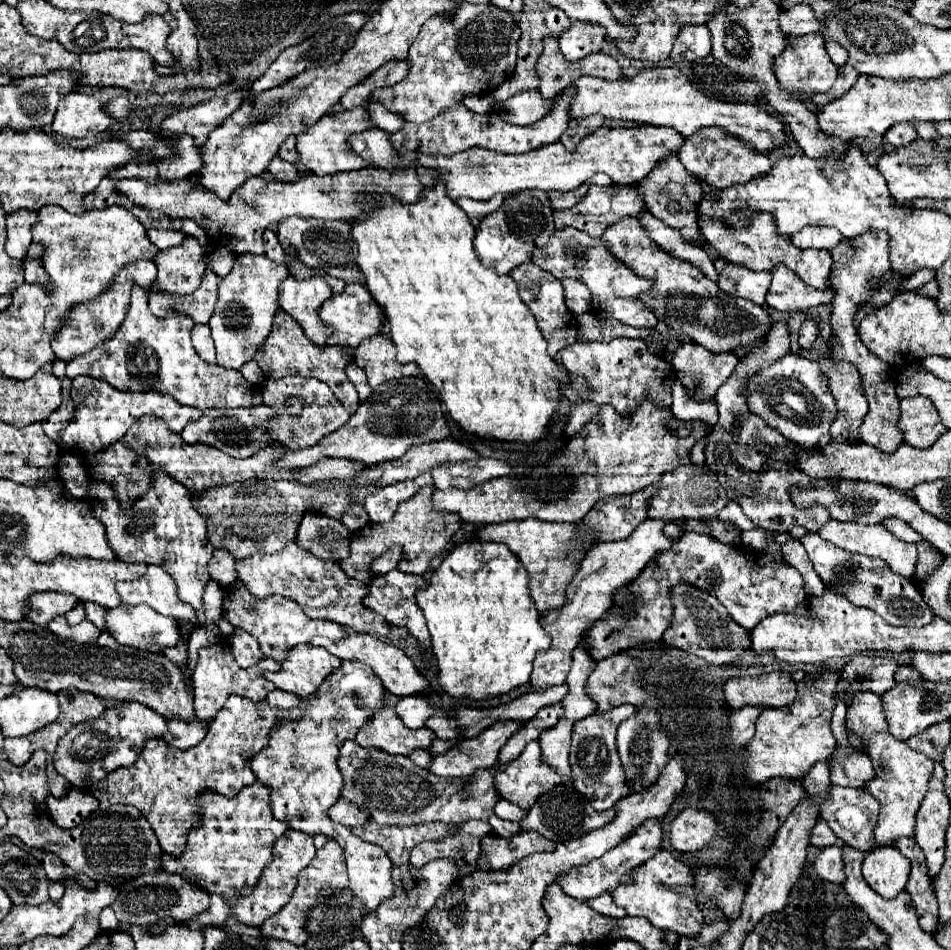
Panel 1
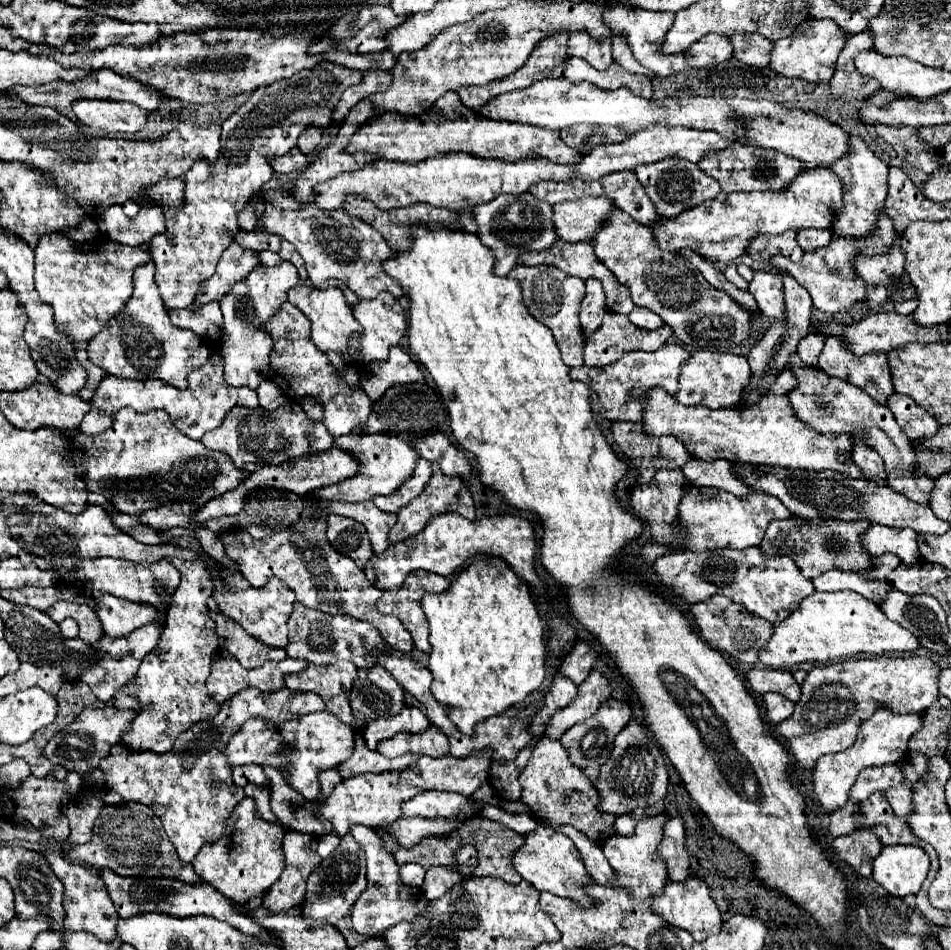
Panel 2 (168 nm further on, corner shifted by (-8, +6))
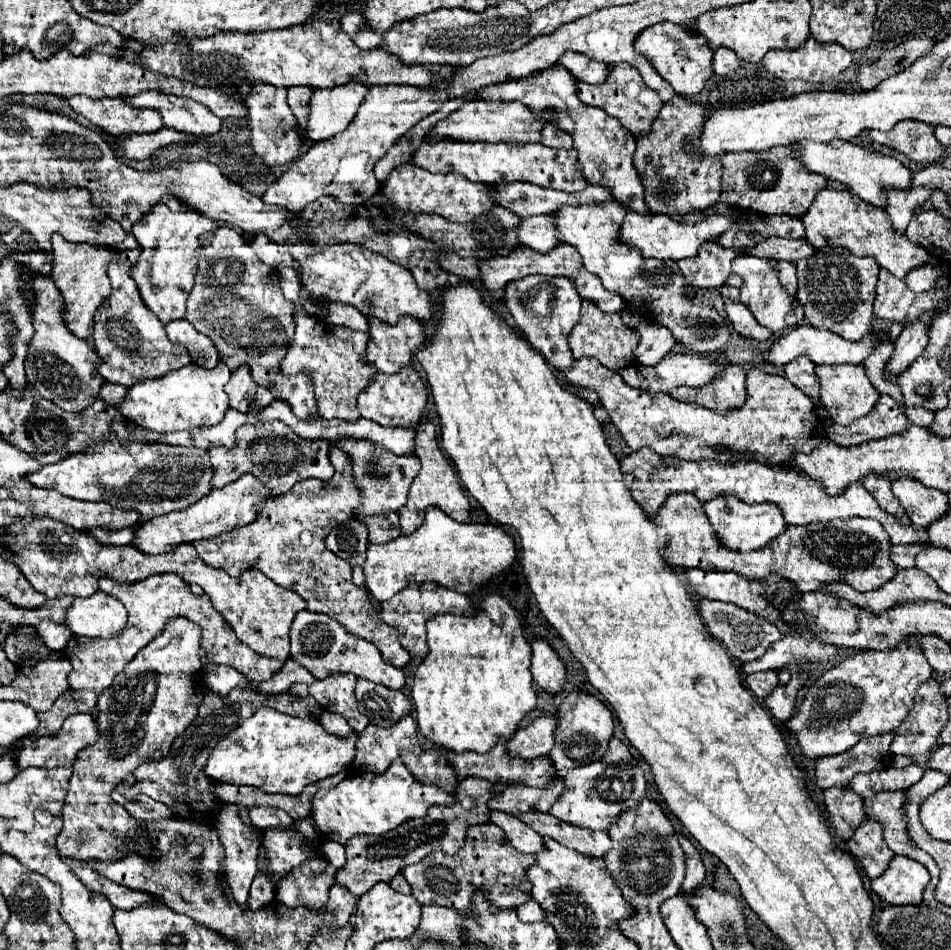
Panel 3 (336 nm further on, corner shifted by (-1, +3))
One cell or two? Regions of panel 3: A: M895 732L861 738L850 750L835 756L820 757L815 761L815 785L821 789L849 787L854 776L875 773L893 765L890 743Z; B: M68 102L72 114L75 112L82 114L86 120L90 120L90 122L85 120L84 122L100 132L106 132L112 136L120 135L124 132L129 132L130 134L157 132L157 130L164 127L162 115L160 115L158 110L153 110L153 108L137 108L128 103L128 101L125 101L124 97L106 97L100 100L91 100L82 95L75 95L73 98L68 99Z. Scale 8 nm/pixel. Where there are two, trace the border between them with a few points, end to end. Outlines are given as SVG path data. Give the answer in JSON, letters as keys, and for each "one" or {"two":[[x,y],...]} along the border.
{"A":"one","B":"one"}

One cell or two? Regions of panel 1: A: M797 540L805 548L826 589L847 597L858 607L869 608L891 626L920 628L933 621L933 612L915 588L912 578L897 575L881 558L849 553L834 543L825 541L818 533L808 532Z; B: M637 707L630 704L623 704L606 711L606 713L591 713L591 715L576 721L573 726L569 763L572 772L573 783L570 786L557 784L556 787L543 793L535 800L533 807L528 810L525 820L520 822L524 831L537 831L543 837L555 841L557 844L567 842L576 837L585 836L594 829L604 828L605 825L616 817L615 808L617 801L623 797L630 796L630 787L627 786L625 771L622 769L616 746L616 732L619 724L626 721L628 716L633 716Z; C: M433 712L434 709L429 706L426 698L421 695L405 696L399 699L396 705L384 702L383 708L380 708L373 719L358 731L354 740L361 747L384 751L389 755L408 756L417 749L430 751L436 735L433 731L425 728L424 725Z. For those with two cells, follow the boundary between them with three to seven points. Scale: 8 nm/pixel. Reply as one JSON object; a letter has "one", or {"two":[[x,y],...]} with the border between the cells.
{"A":"one","B":{"two":[[571,784],[598,811],[613,808]]},"C":{"two":[[394,705],[396,715],[408,728],[420,728],[423,726]]}}

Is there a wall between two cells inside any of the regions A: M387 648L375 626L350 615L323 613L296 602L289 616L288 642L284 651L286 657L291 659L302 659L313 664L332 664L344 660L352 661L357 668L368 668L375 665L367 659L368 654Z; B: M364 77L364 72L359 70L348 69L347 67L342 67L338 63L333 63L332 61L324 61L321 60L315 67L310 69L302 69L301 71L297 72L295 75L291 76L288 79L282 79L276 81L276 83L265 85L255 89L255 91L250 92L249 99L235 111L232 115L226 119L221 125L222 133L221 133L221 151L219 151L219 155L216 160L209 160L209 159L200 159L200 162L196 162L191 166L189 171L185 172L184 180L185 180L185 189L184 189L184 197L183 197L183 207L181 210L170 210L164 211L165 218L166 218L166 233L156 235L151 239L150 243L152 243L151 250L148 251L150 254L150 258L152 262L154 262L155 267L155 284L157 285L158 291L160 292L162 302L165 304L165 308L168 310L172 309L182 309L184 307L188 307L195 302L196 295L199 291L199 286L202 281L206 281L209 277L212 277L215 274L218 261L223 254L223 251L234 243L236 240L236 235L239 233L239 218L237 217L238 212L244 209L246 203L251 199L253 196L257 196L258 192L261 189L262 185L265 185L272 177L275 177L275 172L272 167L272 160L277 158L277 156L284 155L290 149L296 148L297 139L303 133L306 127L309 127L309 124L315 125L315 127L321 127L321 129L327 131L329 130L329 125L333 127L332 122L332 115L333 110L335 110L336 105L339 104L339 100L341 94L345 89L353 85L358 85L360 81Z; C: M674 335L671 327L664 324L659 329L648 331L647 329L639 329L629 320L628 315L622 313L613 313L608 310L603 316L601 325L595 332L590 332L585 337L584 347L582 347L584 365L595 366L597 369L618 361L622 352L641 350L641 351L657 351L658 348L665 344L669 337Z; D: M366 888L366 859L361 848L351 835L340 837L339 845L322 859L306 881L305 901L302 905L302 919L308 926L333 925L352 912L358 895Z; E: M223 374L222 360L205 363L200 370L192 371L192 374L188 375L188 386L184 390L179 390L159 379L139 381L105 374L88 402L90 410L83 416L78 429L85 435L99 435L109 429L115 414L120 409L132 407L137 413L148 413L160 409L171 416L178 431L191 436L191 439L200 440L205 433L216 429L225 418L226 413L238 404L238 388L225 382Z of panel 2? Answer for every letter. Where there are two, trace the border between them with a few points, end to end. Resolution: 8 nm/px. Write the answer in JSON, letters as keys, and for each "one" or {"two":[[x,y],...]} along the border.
{"A":"one","B":"one","C":"one","D":"one","E":"one"}

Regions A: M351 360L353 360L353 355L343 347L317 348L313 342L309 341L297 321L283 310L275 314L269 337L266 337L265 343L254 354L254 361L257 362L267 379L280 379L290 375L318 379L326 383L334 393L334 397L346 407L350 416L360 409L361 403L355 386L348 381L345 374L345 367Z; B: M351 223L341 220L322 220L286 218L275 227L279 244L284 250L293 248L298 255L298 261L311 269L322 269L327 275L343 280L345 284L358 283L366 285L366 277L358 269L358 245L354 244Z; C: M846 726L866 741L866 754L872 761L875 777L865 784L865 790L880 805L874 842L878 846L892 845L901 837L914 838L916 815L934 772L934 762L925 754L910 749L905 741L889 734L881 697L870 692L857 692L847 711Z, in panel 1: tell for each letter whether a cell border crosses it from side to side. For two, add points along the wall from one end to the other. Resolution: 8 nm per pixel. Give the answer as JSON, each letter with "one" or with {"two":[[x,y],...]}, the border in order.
{"A":"one","B":"one","C":"one"}

